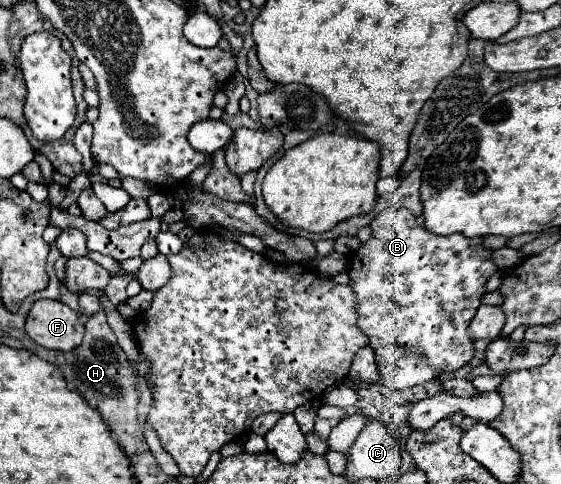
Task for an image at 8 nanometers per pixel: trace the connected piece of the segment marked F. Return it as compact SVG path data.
M39 299L33 303L25 331L39 345L57 351L71 351L83 341L83 327L77 313L61 301Z

